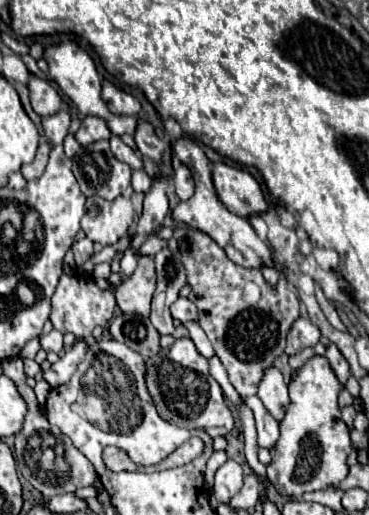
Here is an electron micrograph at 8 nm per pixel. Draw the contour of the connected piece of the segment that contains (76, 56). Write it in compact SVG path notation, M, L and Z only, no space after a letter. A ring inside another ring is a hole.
M67 40L67 42L61 42L57 46L51 46L45 50L45 60L49 64L49 78L53 82L59 84L59 88L63 90L63 94L69 96L69 100L75 104L75 108L79 110L81 116L89 116L89 114L95 114L95 116L101 116L109 122L109 128L113 134L121 136L121 134L135 134L137 130L137 116L127 116L127 118L119 118L115 114L111 114L101 98L101 76L97 74L95 70L95 64L91 60L91 56L75 42Z

